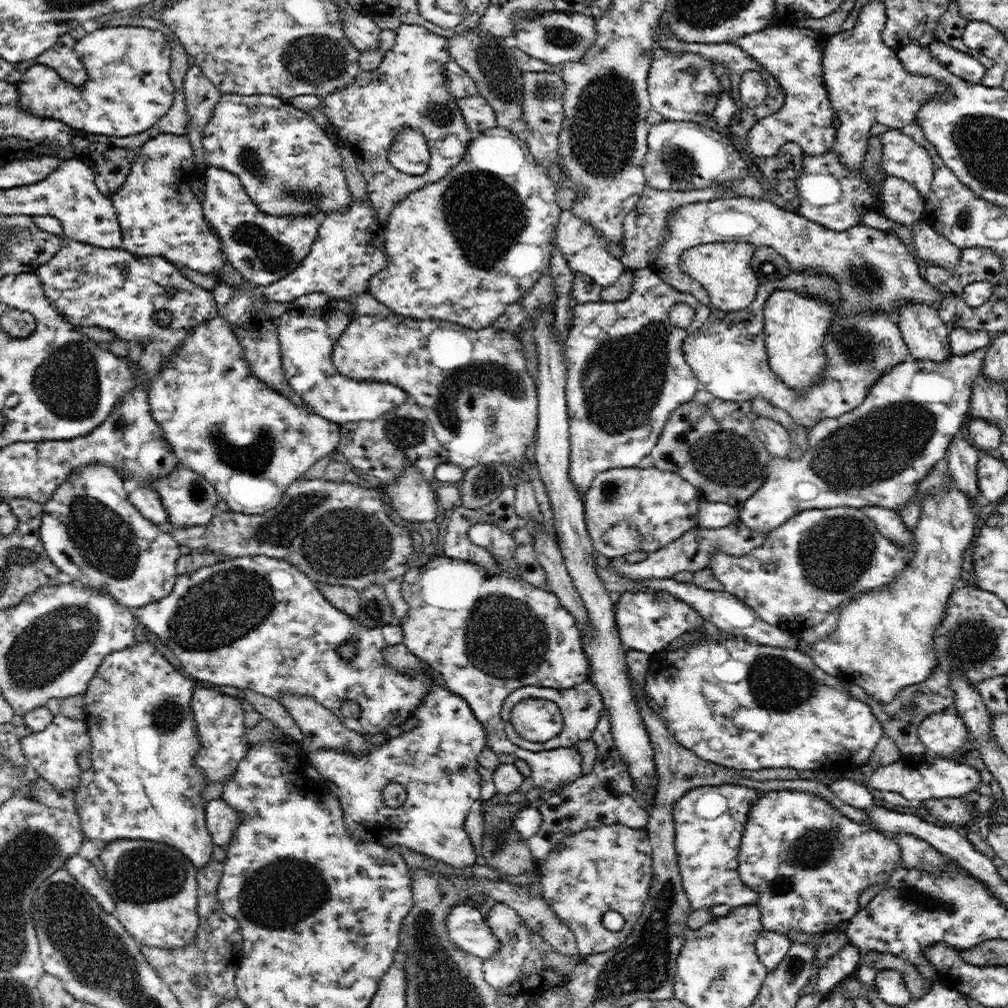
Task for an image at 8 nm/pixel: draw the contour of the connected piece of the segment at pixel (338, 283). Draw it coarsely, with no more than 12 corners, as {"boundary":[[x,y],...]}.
{"boundary":[[370,199],[326,213],[300,266],[268,301],[368,294],[386,268]]}

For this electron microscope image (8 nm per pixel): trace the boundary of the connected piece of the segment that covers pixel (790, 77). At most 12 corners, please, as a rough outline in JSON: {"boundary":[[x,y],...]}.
{"boundary":[[779,26],[741,36],[783,86],[782,108],[747,132],[762,158],[832,150],[824,85],[830,35]]}

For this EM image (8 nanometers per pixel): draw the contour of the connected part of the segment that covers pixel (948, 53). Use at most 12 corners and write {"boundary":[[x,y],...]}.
{"boundary":[[934,40],[928,49],[950,72],[980,84],[987,68],[977,58]]}

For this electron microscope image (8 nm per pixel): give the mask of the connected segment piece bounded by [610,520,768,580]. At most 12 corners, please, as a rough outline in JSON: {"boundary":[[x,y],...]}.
{"boundary":[[740,520],[698,526],[674,542],[610,569],[631,580],[673,578],[709,565],[722,549],[737,557],[762,546],[768,534]]}

